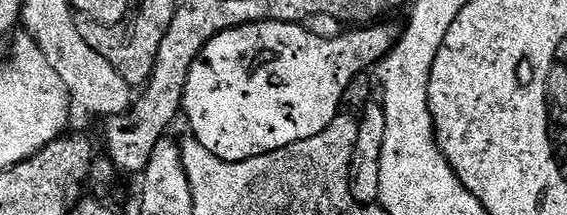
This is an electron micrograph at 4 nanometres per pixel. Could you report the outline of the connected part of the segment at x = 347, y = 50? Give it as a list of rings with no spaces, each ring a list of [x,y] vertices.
[[[257,21],[251,25],[241,25],[235,29],[224,31],[220,35],[216,35],[204,47],[204,51],[196,59],[196,63],[192,63],[192,71],[188,71],[188,83],[186,90],[182,96],[182,107],[184,110],[184,121],[190,124],[189,132],[199,141],[208,151],[212,151],[212,155],[216,155],[222,161],[243,161],[244,159],[252,159],[259,157],[265,153],[271,153],[277,149],[288,147],[292,143],[300,143],[300,139],[312,139],[312,135],[320,135],[320,131],[324,131],[339,116],[342,105],[342,96],[346,93],[346,88],[353,83],[358,77],[361,69],[373,70],[383,57],[390,54],[390,50],[394,48],[395,41],[400,36],[400,29],[394,25],[386,25],[387,23],[374,23],[369,27],[354,27],[349,31],[344,31],[336,39],[319,39],[317,35],[308,35],[305,24],[291,23],[288,21]]]

